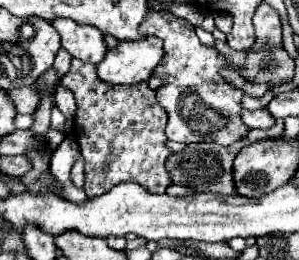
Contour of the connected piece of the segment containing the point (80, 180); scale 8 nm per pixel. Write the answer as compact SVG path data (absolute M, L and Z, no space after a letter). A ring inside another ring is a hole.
M80 155L78 159L76 160L76 163L74 163L71 171L71 178L72 178L72 183L78 187L82 188L84 185L84 159Z

